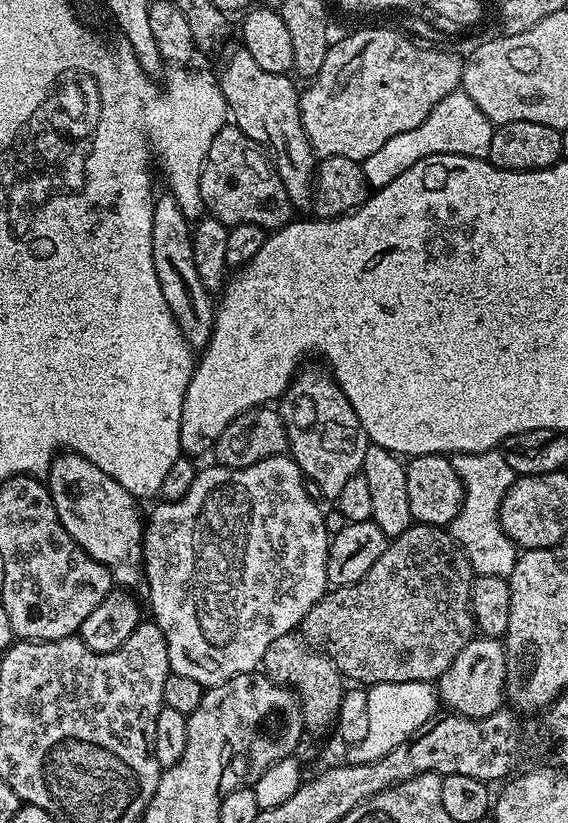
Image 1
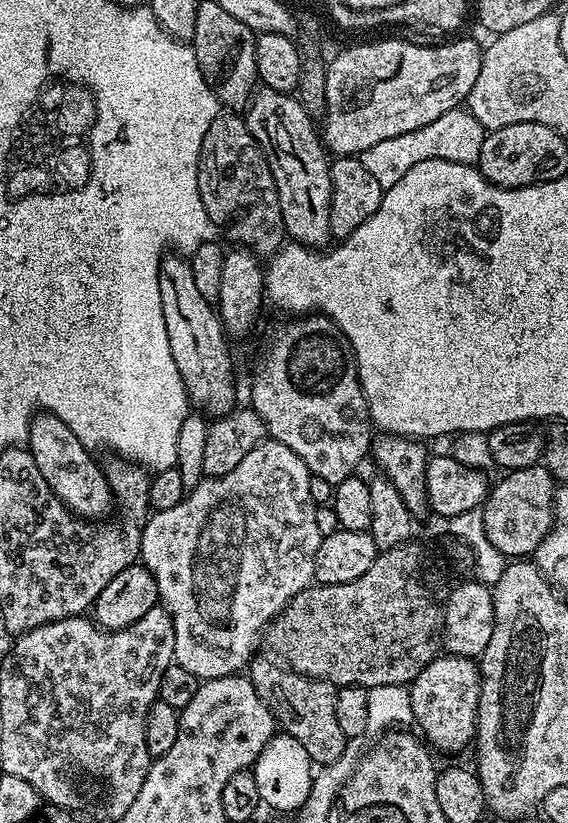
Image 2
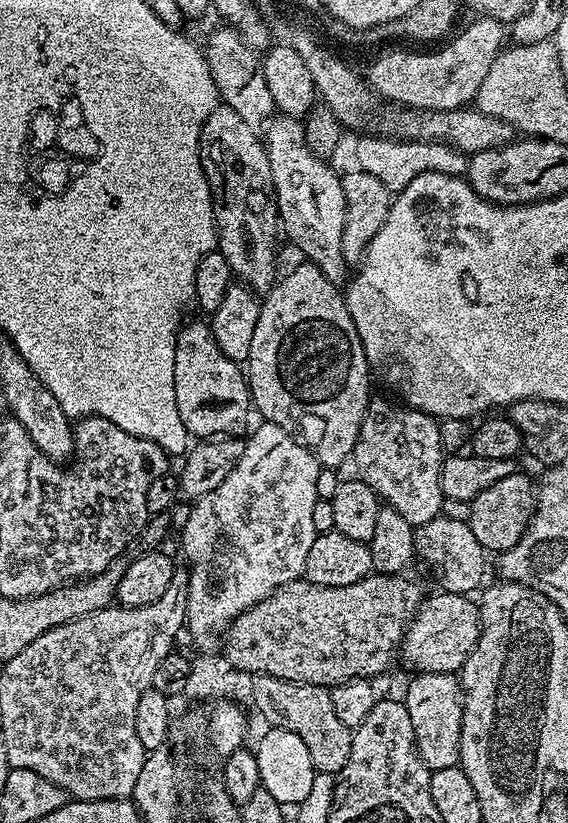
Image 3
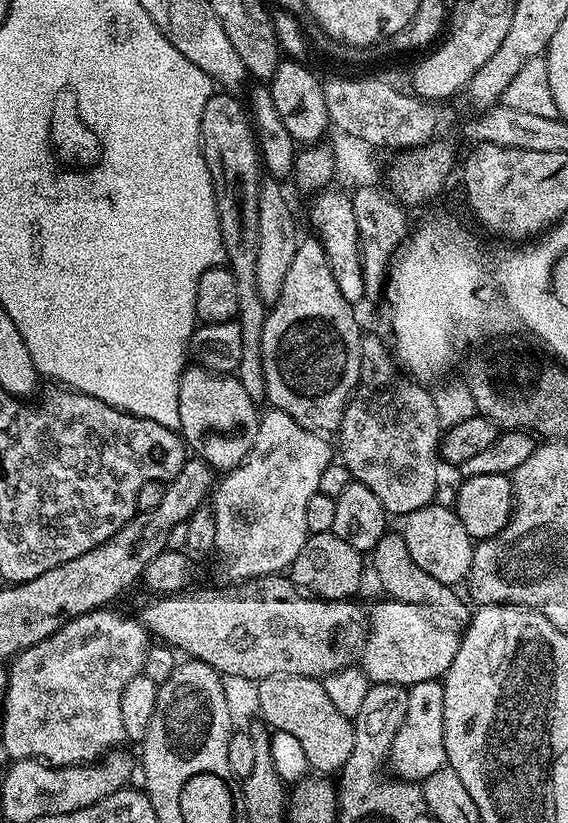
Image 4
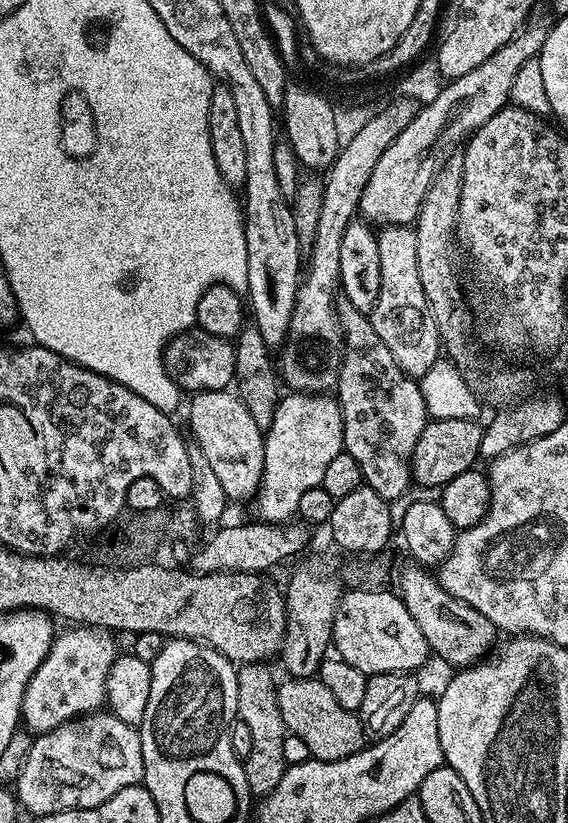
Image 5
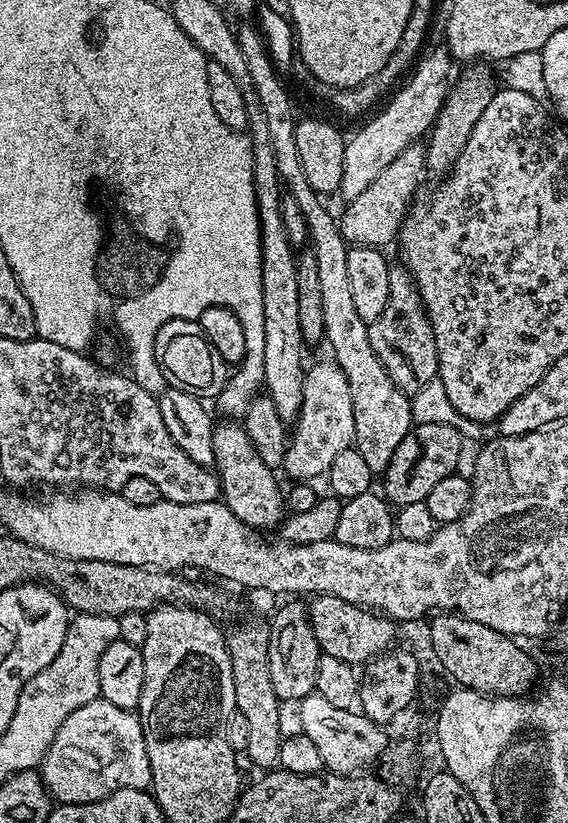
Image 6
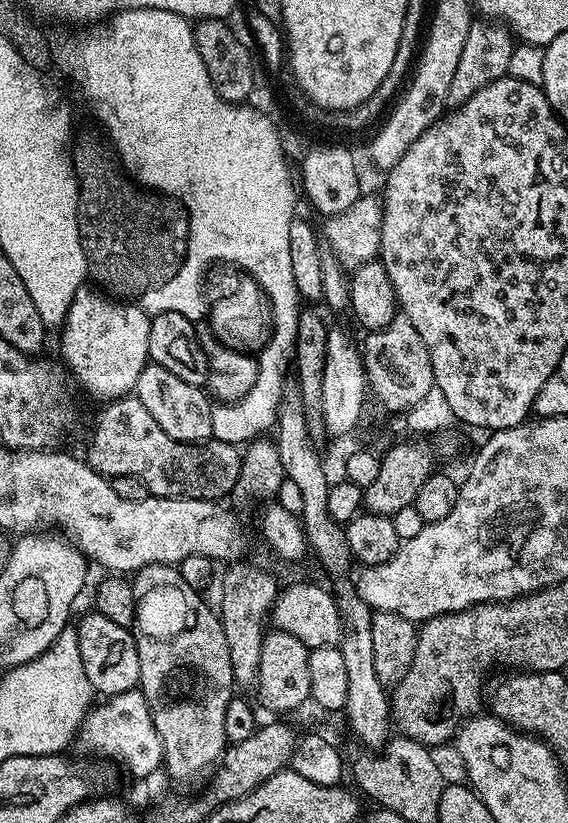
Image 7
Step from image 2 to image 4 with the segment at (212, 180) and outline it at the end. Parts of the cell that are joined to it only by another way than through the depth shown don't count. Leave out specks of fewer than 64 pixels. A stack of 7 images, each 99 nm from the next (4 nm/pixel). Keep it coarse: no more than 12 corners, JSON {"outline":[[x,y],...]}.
{"outline":[[213,91],[200,148],[238,286],[242,390],[265,399],[258,294],[262,157],[237,97]]}

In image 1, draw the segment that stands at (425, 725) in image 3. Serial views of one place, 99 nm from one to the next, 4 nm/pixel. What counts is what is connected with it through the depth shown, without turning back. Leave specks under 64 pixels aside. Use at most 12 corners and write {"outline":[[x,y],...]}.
{"outline":[[473,638],[440,676],[439,703],[475,720],[505,707],[506,658]]}

